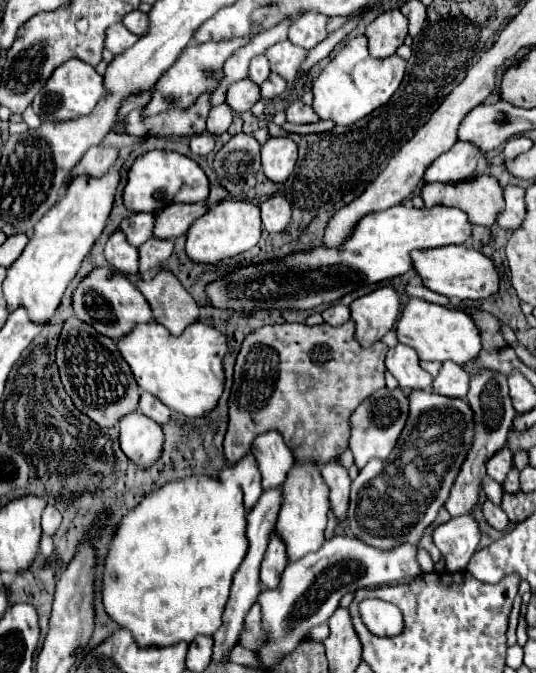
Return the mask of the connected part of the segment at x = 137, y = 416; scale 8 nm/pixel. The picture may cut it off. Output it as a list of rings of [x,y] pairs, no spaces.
[[[132,412],[120,420],[120,448],[138,466],[148,468],[160,456],[164,434],[158,422],[142,412]]]

